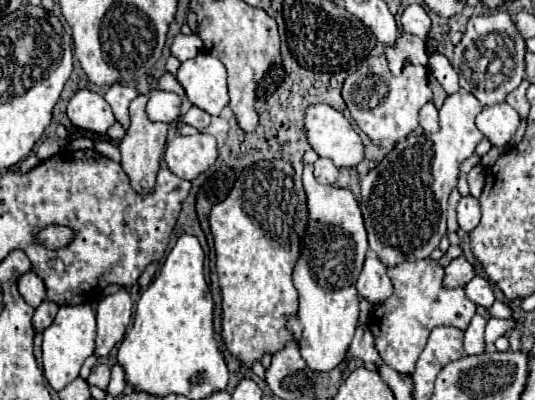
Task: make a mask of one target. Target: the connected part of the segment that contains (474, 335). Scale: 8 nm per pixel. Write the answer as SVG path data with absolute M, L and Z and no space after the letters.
M476 314L464 332L464 352L466 354L482 354L484 352L484 328L486 318L482 314Z

